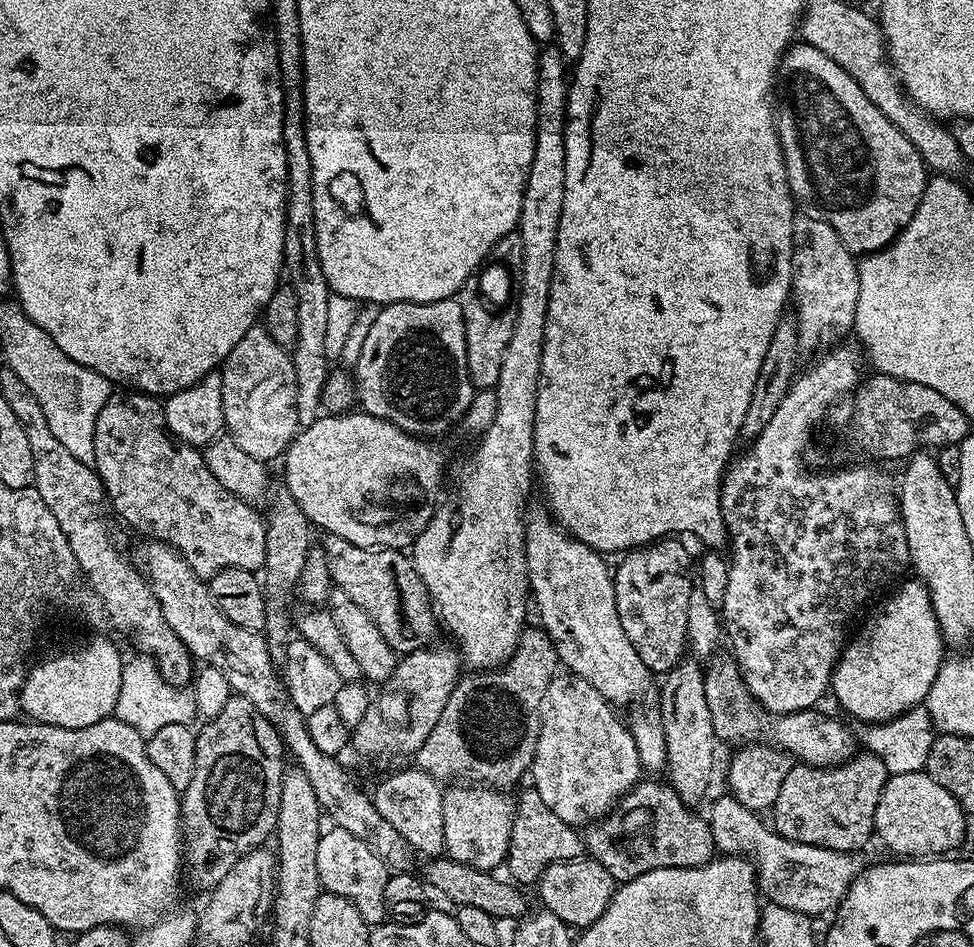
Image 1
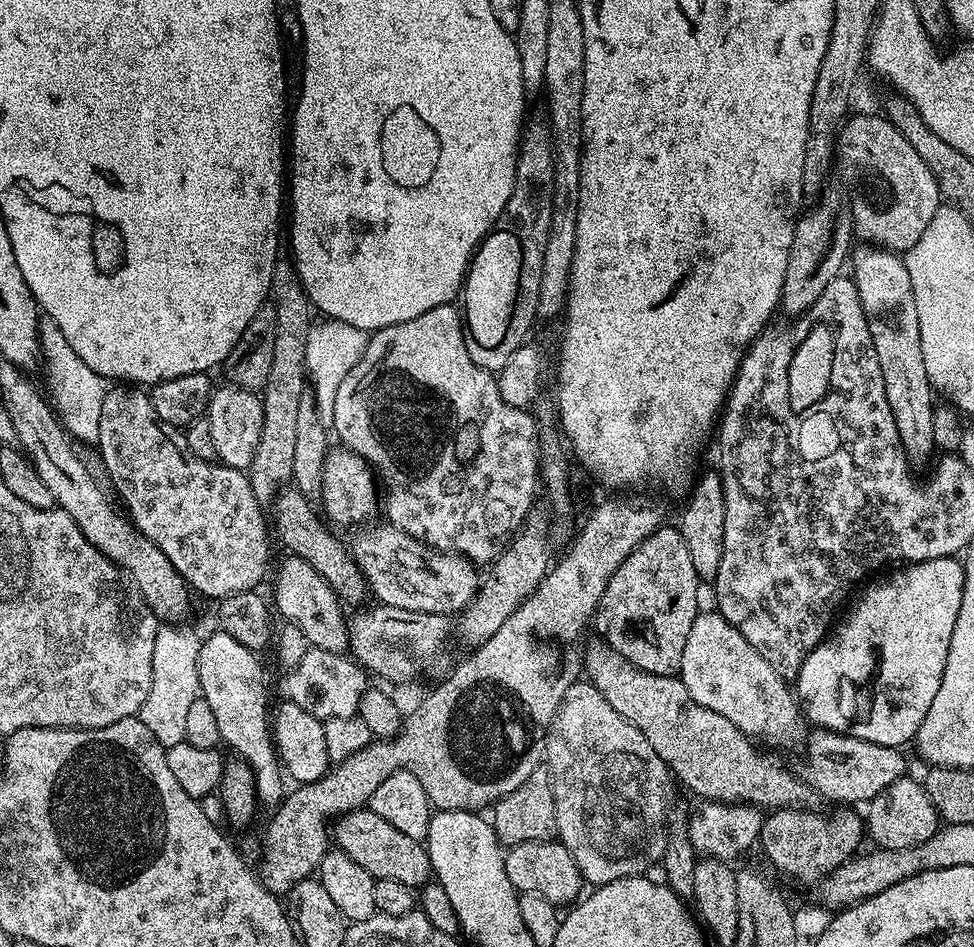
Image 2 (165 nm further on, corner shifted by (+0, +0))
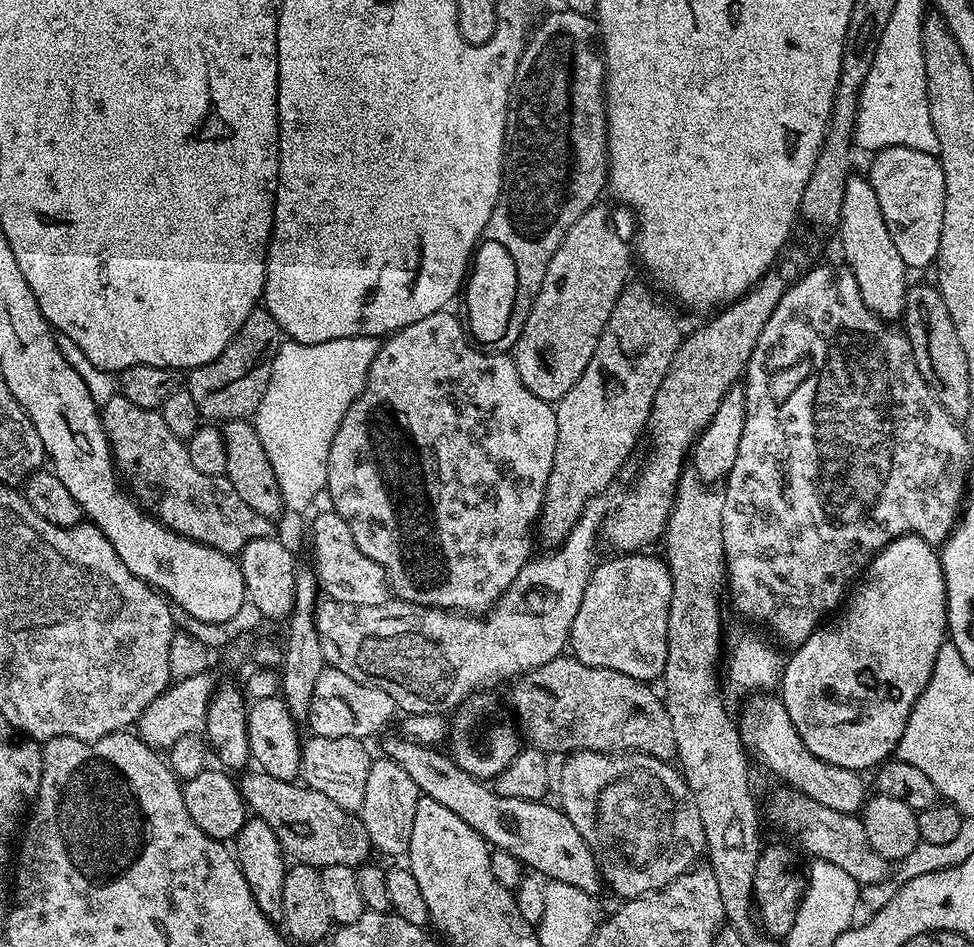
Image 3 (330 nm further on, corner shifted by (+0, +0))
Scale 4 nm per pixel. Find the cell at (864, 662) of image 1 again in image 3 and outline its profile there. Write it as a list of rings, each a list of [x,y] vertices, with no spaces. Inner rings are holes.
[[[909,534],[891,540],[873,558],[871,564],[863,573],[862,579],[851,589],[850,595],[843,601],[842,607],[831,619],[821,623],[820,627],[810,634],[810,638],[806,638],[806,642],[802,642],[793,651],[796,653],[789,660],[787,657],[778,681],[778,696],[783,701],[786,713],[797,728],[802,742],[810,750],[810,753],[814,754],[815,758],[821,759],[822,762],[832,763],[839,768],[863,773],[864,768],[873,767],[872,769],[875,769],[895,753],[902,734],[906,730],[906,722],[910,718],[914,702],[918,702],[922,690],[926,690],[926,686],[930,682],[934,662],[938,658],[938,650],[946,643],[946,637],[948,636],[948,603],[946,602],[946,582],[944,581],[944,571],[940,565],[939,551],[933,545],[926,543],[920,536]]]

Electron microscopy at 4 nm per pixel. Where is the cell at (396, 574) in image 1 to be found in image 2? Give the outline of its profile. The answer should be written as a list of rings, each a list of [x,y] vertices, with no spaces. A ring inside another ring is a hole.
[[[285,486],[280,489],[274,499],[276,506],[276,530],[274,532],[280,535],[282,543],[288,547],[287,551],[293,556],[302,558],[306,562],[310,562],[310,566],[314,566],[314,570],[318,570],[318,574],[322,574],[322,578],[327,584],[336,591],[341,601],[352,604],[363,605],[366,597],[366,585],[364,583],[364,575],[360,572],[360,567],[352,560],[351,551],[335,536],[332,532],[327,532],[320,525],[321,517],[312,513],[310,506],[311,501],[304,497],[294,486]]]

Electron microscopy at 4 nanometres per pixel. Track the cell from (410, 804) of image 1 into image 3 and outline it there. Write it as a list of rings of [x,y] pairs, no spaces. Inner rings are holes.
[[[387,758],[373,759],[370,778],[366,778],[366,798],[362,798],[358,815],[366,826],[366,834],[377,853],[400,857],[407,853],[420,797],[418,786],[414,786],[414,778],[410,778],[410,774],[406,774],[398,762]]]

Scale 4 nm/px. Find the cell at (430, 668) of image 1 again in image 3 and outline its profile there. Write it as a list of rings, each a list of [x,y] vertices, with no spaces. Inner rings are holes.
[[[625,284],[598,338],[598,346],[594,346],[594,354],[590,362],[586,362],[586,370],[582,370],[582,374],[576,379],[574,386],[566,390],[564,397],[555,401],[558,442],[554,446],[554,462],[550,466],[550,478],[544,491],[544,505],[540,508],[538,517],[540,536],[548,546],[564,541],[574,522],[578,522],[584,507],[611,486],[612,479],[619,474],[620,467],[628,460],[628,455],[635,450],[640,435],[643,432],[645,435],[648,420],[652,416],[654,394],[658,394],[658,386],[662,386],[662,378],[666,378],[670,362],[674,362],[674,354],[679,350],[682,339],[680,320],[671,308],[673,305],[667,299],[664,300],[659,300],[644,284]]]

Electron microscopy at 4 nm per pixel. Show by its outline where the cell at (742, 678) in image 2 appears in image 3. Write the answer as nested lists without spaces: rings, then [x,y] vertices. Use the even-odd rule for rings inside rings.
[[[762,696],[751,704],[750,710],[740,720],[740,737],[745,749],[772,772],[788,772],[787,783],[803,796],[814,798],[822,806],[830,810],[838,810],[842,814],[856,814],[866,803],[864,796],[864,776],[854,770],[839,768],[832,763],[822,762],[806,748],[790,721],[786,708],[779,697]]]

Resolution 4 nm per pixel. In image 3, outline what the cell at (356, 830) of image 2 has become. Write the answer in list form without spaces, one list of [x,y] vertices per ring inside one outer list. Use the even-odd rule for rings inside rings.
[[[248,770],[241,776],[244,777],[239,777],[238,780],[240,797],[244,799],[249,813],[255,819],[270,826],[277,836],[282,852],[289,861],[297,864],[309,864],[311,868],[319,869],[326,866],[350,866],[357,869],[371,857],[368,855],[373,855],[372,843],[359,815],[343,812],[334,802],[330,802],[330,798],[326,798],[326,794],[318,794],[318,790],[301,786],[291,780],[270,778],[270,774],[259,770]]]

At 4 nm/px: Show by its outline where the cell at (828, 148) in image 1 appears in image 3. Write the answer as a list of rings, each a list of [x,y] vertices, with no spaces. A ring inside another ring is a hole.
[[[908,142],[889,143],[871,157],[872,165],[866,169],[870,186],[874,186],[874,194],[878,194],[878,206],[882,206],[882,218],[886,218],[886,230],[890,230],[894,247],[898,254],[902,254],[902,262],[910,270],[924,268],[927,264],[928,267],[935,265],[938,242],[942,238],[942,214],[946,202],[946,178],[940,161],[931,151],[923,152],[920,148],[923,147]]]

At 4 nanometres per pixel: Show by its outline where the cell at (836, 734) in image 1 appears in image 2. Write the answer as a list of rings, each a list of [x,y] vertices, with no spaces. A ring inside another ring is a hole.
[[[816,730],[807,741],[808,765],[802,771],[803,779],[817,797],[833,800],[836,806],[860,806],[886,790],[904,772],[904,752],[899,748],[878,746],[874,742],[843,736],[841,732]]]

